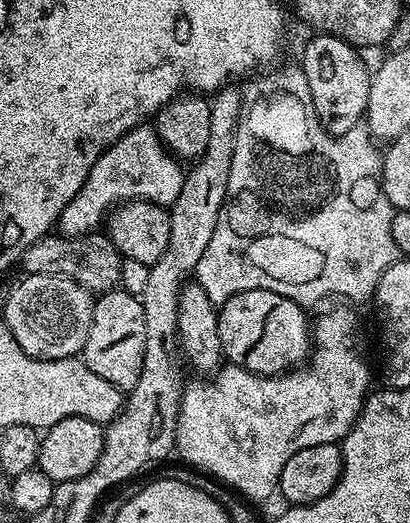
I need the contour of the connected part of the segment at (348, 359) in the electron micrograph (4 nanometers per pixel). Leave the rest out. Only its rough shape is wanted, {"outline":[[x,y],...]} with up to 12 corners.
{"outline":[[354,306],[314,316],[281,375],[220,366],[186,384],[184,464],[243,499],[339,443],[371,387]]}

